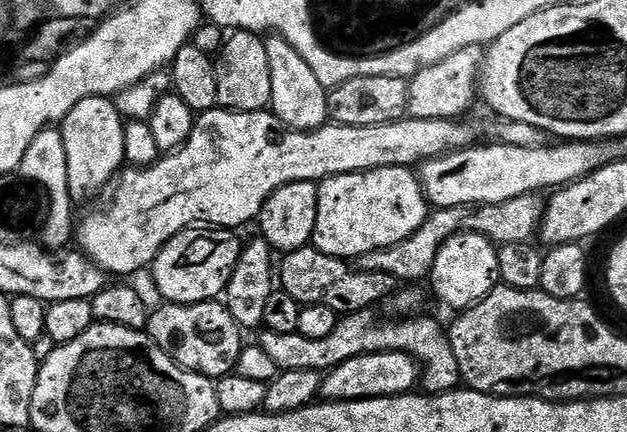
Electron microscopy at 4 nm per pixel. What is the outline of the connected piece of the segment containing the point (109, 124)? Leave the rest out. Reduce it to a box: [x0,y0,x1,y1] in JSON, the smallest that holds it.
[59,96,126,202]

